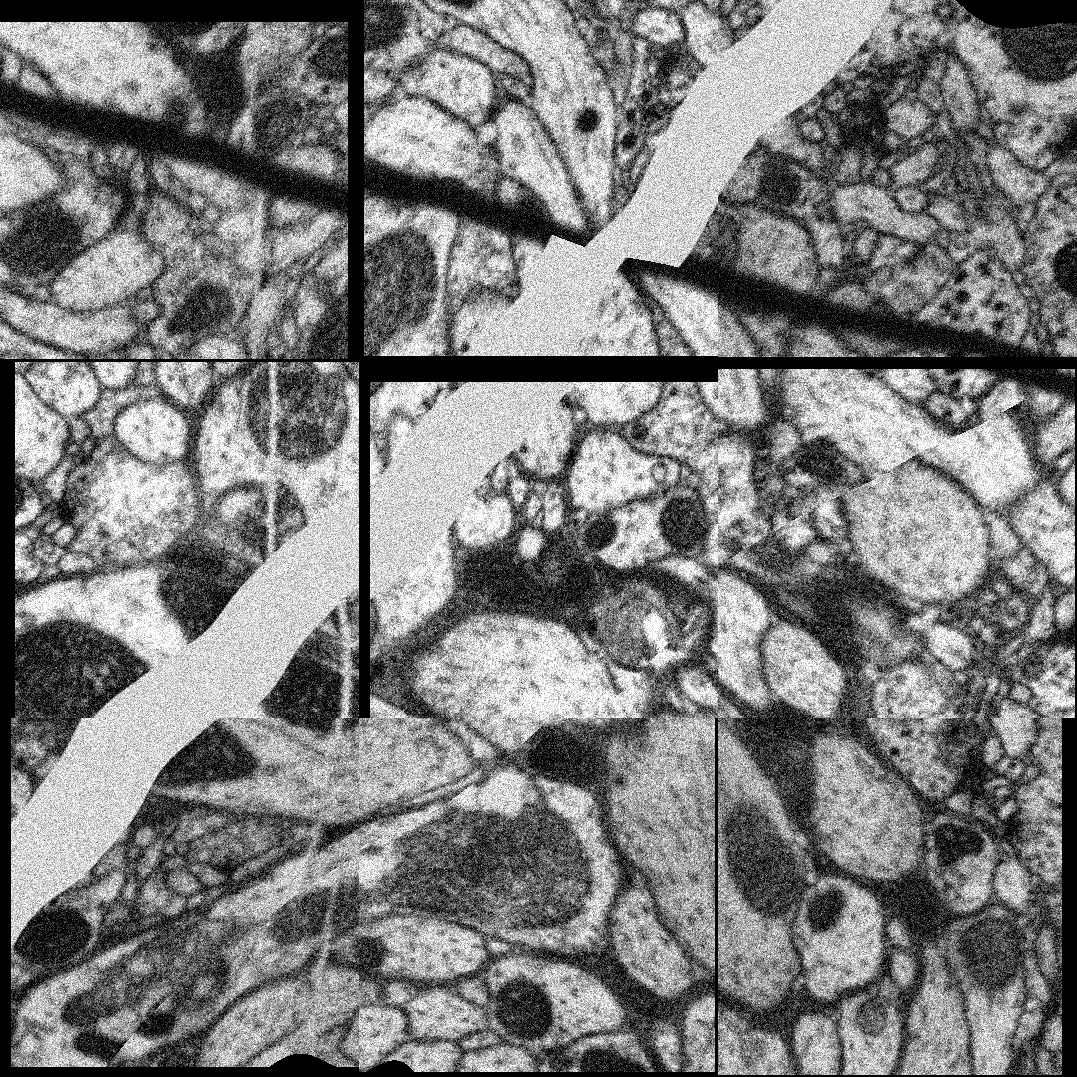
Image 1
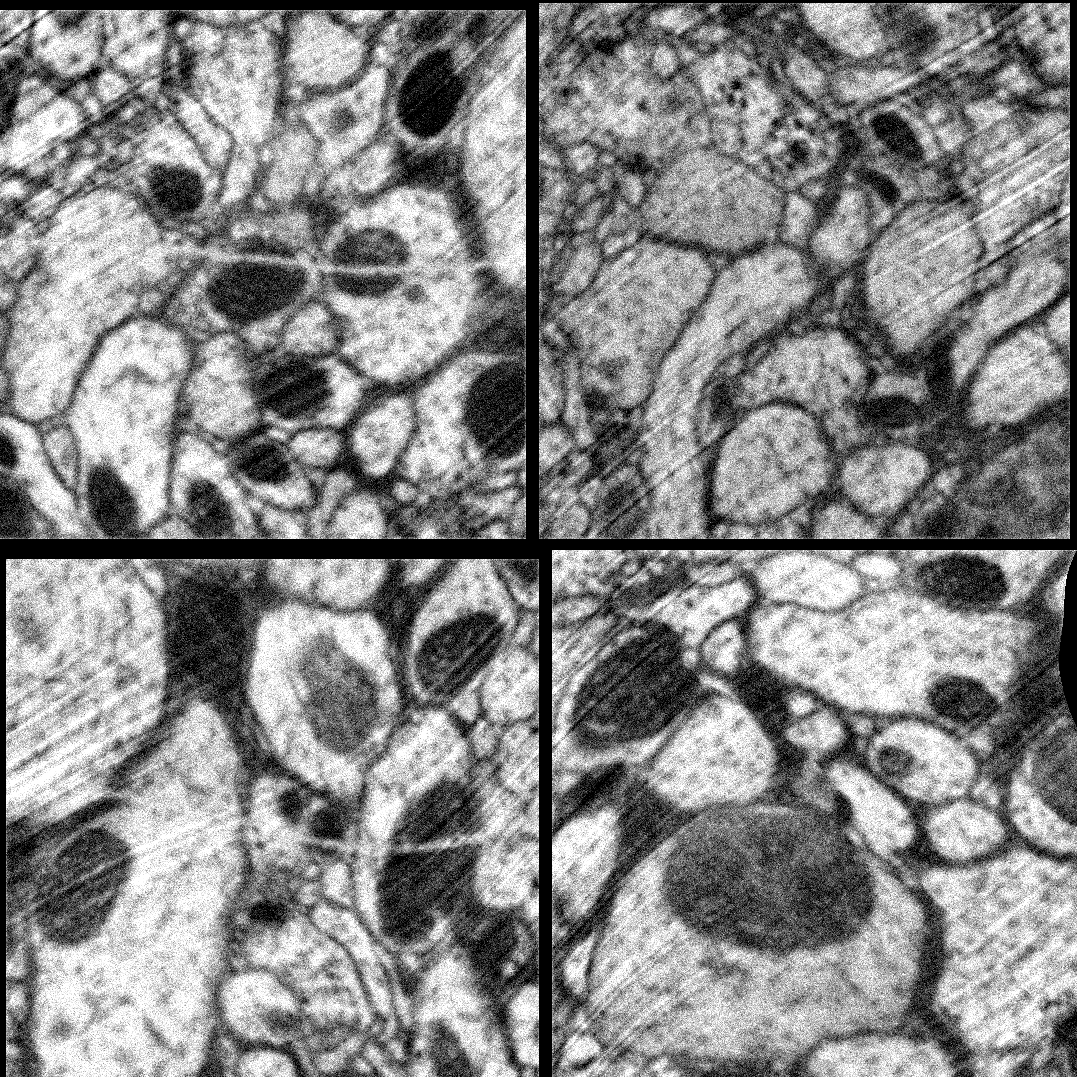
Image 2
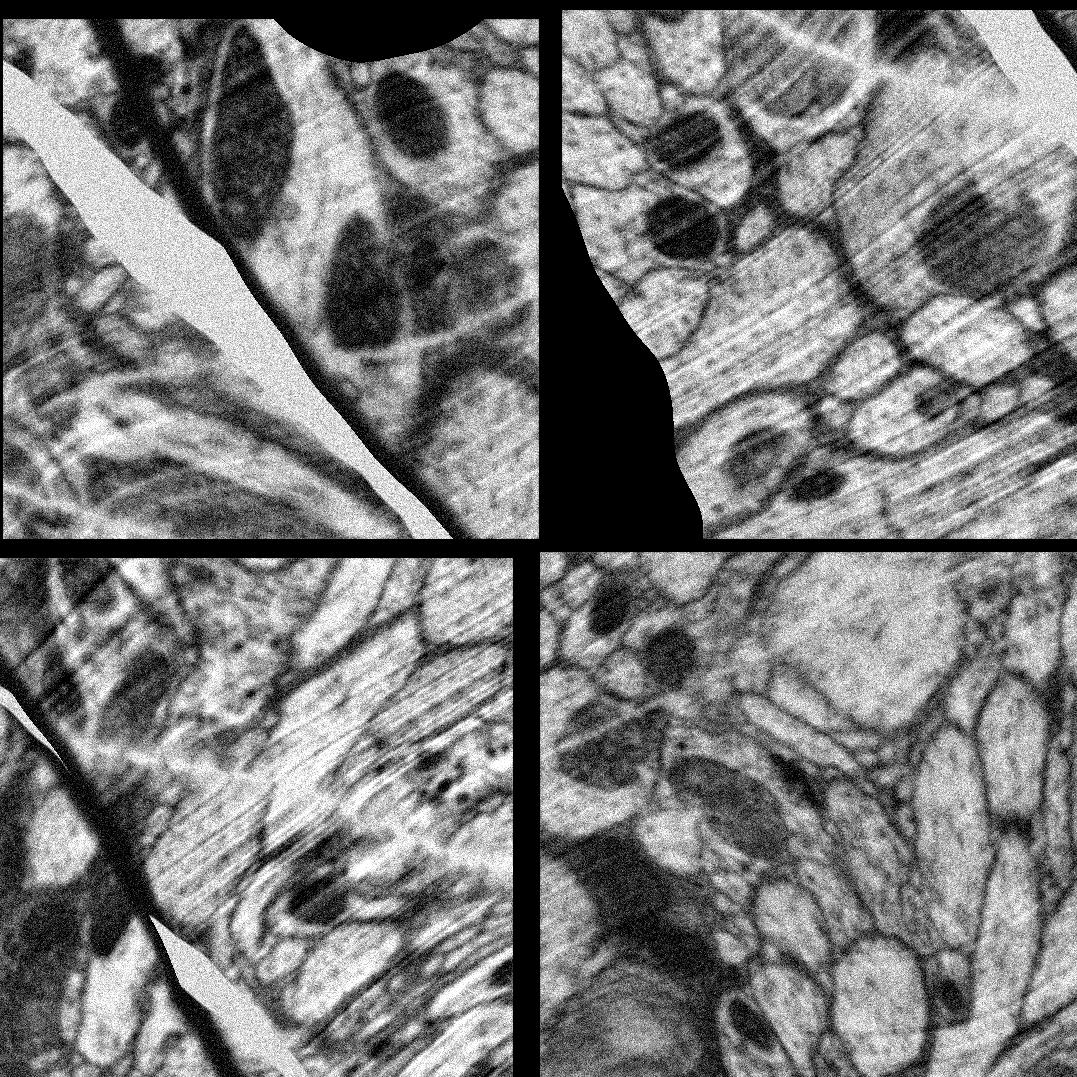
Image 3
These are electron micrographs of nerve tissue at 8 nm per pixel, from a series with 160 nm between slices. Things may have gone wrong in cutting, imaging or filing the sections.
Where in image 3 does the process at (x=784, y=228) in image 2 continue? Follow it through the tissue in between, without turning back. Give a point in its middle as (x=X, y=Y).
(x=359, y=761)

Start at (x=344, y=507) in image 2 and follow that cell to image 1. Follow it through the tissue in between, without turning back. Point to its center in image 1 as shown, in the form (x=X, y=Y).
(x=67, y=384)

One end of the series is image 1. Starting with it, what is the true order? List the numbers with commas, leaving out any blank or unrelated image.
1, 3, 2

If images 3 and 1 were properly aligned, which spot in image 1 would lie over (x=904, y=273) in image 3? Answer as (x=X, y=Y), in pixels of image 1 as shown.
(x=753, y=938)

